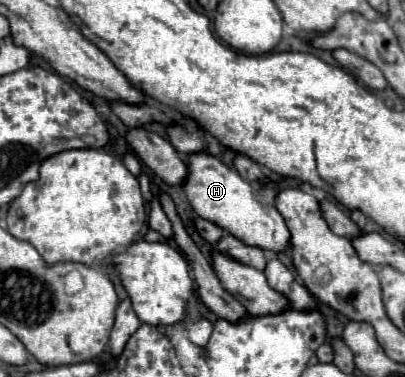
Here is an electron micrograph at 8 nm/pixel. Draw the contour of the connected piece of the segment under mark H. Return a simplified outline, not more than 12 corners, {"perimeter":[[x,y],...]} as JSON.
{"perimeter":[[188,154],[198,216],[250,246],[288,248],[284,218],[220,158]]}

